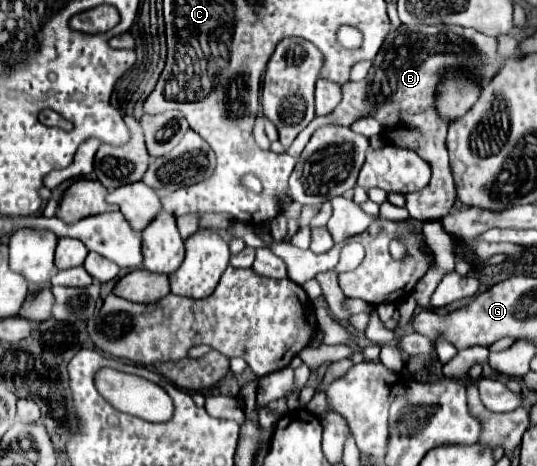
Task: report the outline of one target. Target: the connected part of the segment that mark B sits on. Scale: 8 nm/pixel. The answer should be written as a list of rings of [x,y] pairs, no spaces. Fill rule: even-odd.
[[[425,25],[419,29],[401,27],[397,31],[391,31],[381,51],[377,53],[365,81],[345,83],[341,91],[343,99],[333,109],[333,113],[325,117],[315,117],[315,121],[311,121],[297,135],[287,153],[297,159],[311,138],[311,133],[325,123],[351,125],[361,117],[375,117],[385,125],[383,131],[385,141],[417,151],[431,165],[433,177],[429,185],[419,193],[405,195],[407,197],[405,207],[413,219],[437,221],[445,217],[455,203],[455,185],[445,149],[449,121],[447,117],[439,115],[435,103],[439,95],[439,83],[445,79],[445,73],[451,67],[457,71],[465,71],[473,83],[485,87],[501,71],[503,65],[505,57],[497,49],[497,39],[487,37],[475,29],[465,29],[459,25]]]

